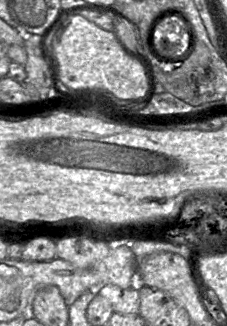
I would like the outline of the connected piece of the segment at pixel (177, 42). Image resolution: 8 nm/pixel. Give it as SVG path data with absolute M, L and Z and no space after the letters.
M169 16L156 24L153 45L160 55L179 58L187 50L188 44L188 29L180 18Z

